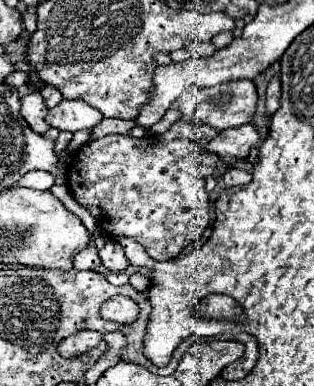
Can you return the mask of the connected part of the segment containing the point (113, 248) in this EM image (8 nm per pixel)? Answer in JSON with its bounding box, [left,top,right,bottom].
[100,239,130,271]

